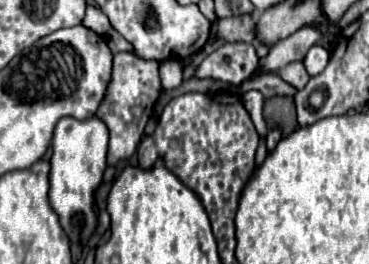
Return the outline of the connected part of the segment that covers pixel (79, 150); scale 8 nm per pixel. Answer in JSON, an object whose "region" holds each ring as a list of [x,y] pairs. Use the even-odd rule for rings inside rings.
{"region":[[[66,116],[54,128],[50,158],[50,204],[58,214],[62,228],[74,242],[84,244],[96,228],[92,202],[94,190],[102,182],[102,174],[106,168],[108,138],[108,126],[98,116],[92,116],[88,120],[76,120]]]}

